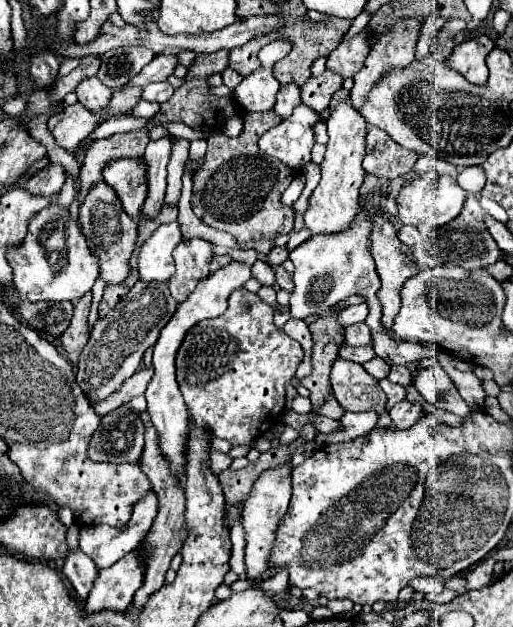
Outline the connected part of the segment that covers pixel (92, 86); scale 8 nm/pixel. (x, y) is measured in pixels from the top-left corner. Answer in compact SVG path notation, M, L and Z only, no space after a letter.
M91 76L91 78L83 80L83 82L79 82L75 92L79 96L79 102L83 106L87 106L89 110L95 110L95 112L103 110L107 106L107 102L109 102L111 94L113 94L113 90L107 88L97 76Z

